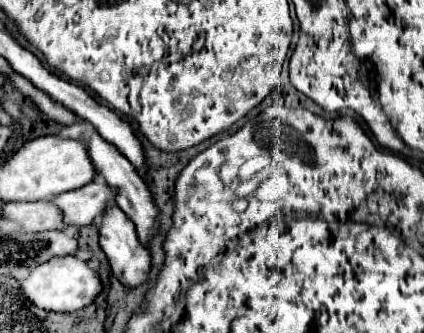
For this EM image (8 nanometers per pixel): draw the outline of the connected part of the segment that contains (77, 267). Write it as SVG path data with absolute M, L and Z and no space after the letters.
M54 257L54 261L46 261L32 269L30 277L20 281L26 297L40 309L58 311L58 313L74 313L94 303L94 299L102 293L102 281L98 271L90 269L86 261L76 257Z

